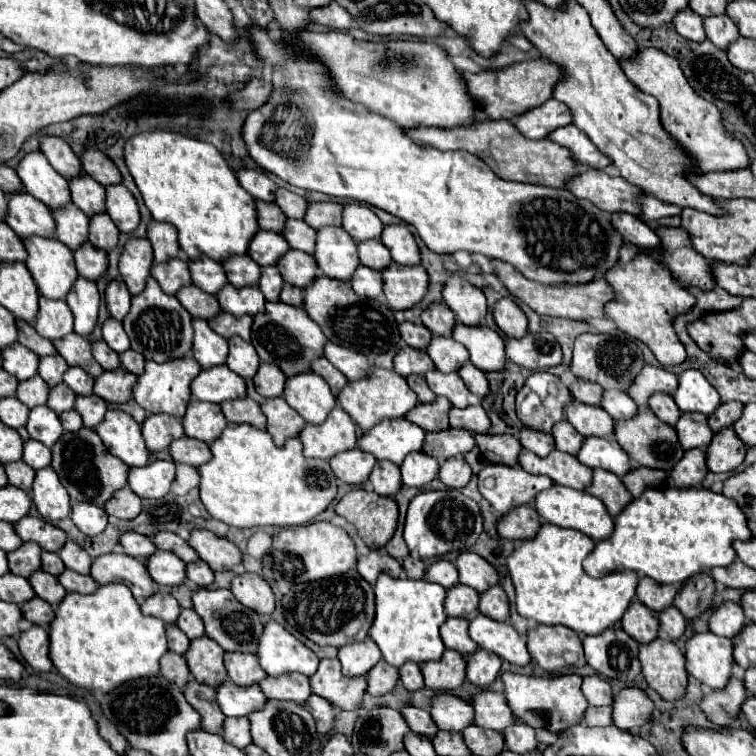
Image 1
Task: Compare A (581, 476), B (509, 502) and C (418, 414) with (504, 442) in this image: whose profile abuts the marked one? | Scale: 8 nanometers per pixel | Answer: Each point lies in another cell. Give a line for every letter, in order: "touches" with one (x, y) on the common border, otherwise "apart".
A: touches (518, 457)
B: touches (504, 464)
C: apart

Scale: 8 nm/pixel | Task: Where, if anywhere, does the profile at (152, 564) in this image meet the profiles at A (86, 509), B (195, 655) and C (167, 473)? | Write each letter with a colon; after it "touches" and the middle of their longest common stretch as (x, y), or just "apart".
A: apart
B: apart
C: apart

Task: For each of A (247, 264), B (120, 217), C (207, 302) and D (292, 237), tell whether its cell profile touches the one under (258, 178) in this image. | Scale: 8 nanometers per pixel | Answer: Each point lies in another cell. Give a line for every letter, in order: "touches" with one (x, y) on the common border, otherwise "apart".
A: apart
B: apart
C: apart
D: apart

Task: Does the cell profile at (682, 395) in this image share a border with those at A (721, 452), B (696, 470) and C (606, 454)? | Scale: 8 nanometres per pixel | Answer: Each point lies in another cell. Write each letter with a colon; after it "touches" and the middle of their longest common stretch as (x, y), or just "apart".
A: apart
B: apart
C: apart

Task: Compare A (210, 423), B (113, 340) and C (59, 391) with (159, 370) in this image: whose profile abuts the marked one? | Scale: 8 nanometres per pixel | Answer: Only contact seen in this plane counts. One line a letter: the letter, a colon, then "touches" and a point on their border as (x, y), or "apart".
A: touches (185, 408)
B: apart
C: apart

